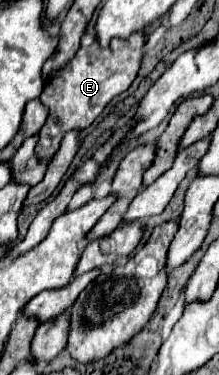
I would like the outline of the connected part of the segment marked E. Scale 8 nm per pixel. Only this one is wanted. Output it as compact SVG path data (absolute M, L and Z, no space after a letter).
M135 33L135 37L129 37L127 41L113 39L105 49L93 43L87 49L79 49L77 55L51 77L39 97L41 103L49 109L49 117L39 131L39 141L35 147L37 161L49 161L59 149L59 141L67 131L89 127L113 97L129 89L139 71L143 43L145 37L141 33Z

